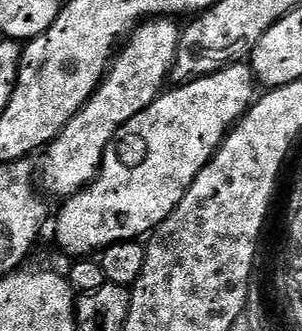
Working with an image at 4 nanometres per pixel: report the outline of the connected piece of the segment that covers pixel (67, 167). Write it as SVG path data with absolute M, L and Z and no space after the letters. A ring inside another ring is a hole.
M155 17L143 22L115 54L105 79L91 99L45 148L41 156L42 167L40 163L40 187L47 196L69 197L83 191L98 176L98 170L102 168L102 154L114 140L116 132L163 94L178 56L180 27L174 23L177 22L170 17Z

